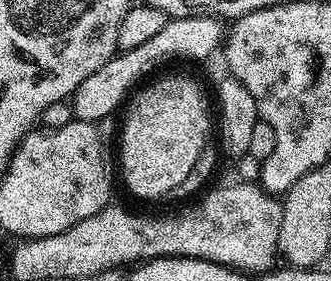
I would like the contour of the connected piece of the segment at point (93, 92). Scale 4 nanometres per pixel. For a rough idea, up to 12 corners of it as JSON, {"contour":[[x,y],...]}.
{"contour":[[168,19],[145,45],[120,50],[69,100],[98,124],[166,59],[209,58],[220,20]]}

